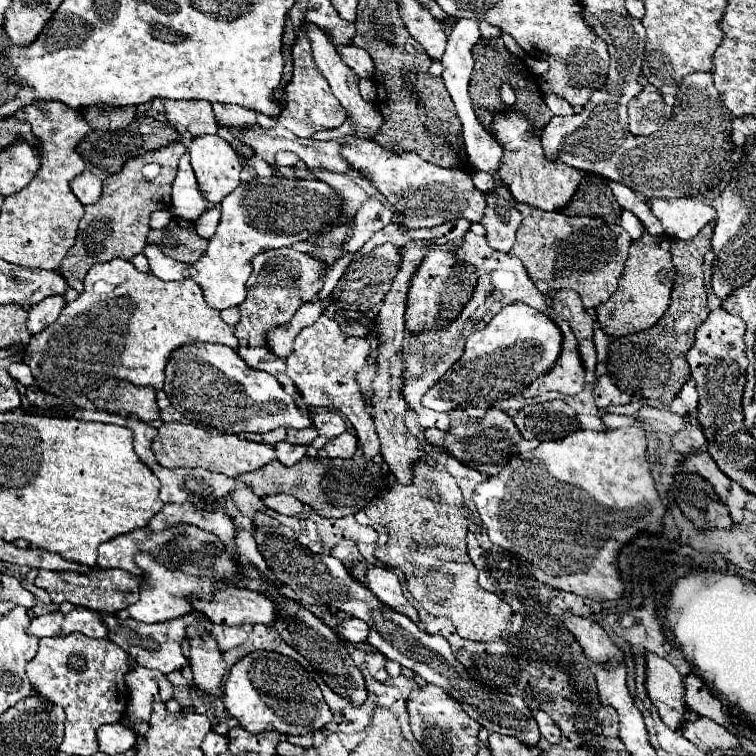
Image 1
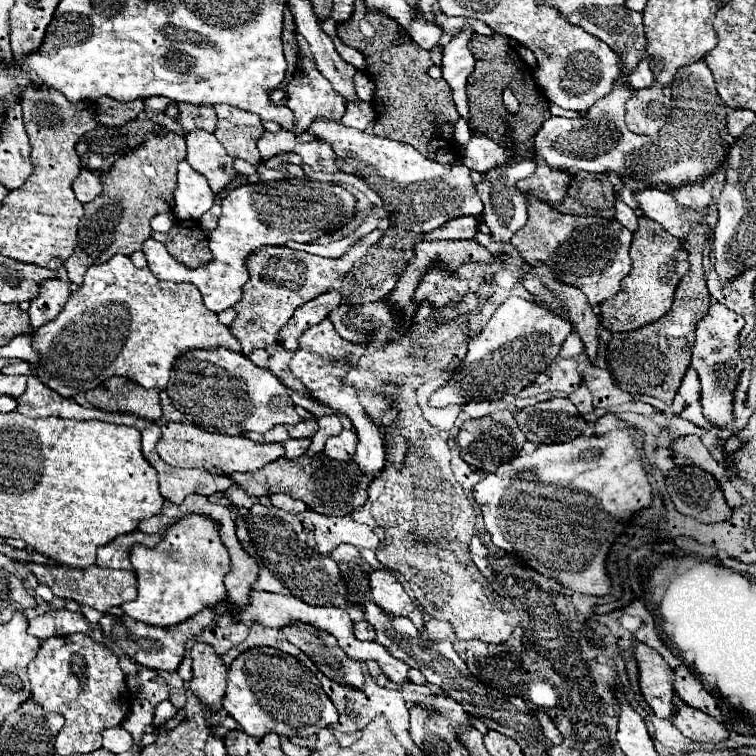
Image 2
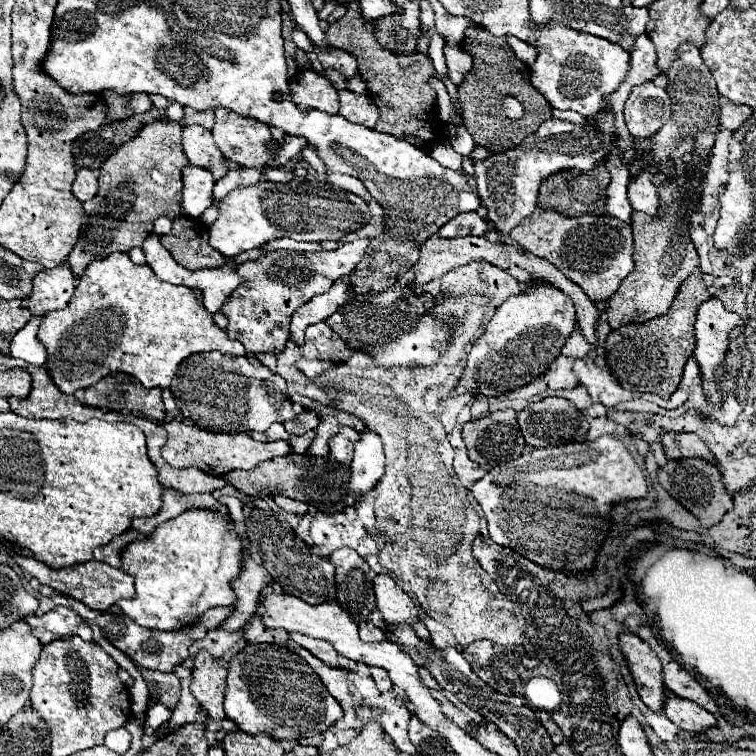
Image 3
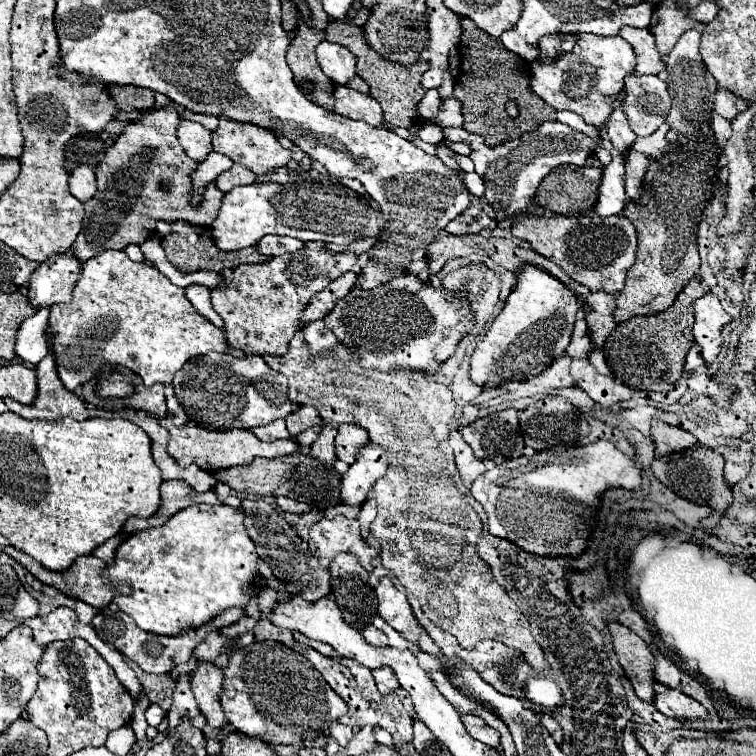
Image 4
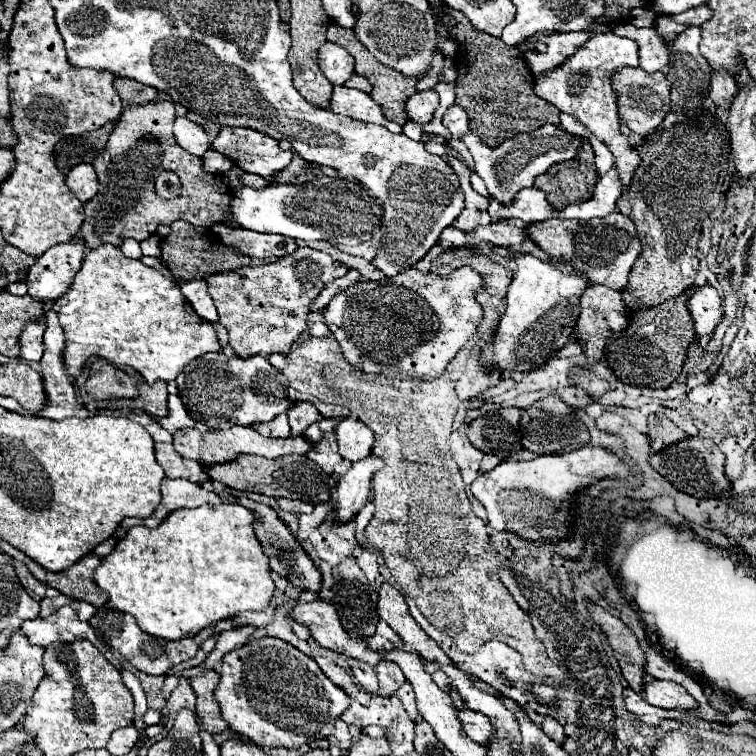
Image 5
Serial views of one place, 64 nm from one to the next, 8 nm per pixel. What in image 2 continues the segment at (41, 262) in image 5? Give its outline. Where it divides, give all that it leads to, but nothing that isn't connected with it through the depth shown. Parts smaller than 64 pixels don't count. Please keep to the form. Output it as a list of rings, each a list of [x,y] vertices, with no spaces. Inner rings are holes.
[[[48,278],[40,284],[40,292],[28,308],[32,328],[40,328],[44,322],[56,318],[56,314],[64,308],[66,300],[70,298],[70,284],[70,280],[62,278]]]

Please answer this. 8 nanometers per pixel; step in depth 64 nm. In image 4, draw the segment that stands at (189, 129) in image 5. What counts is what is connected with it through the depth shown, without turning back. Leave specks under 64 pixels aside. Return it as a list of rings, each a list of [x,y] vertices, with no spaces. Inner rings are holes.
[[[182,118],[178,124],[178,140],[186,154],[196,162],[202,162],[206,154],[212,152],[212,132],[196,122]]]

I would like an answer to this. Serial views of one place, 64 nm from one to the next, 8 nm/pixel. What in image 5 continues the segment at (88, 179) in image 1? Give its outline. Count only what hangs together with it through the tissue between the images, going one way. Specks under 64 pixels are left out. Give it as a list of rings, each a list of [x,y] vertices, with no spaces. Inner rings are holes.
[[[76,164],[68,176],[66,176],[66,186],[70,188],[70,192],[80,200],[80,202],[88,202],[90,198],[96,196],[98,192],[98,180],[96,180],[96,172],[92,164]]]

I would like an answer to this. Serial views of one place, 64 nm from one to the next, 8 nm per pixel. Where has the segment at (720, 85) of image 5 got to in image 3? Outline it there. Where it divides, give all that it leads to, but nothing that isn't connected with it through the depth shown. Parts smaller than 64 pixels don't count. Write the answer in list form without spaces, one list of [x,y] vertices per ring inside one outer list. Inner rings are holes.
[[[722,100],[722,106],[720,106],[720,122],[726,128],[736,130],[750,114],[752,114],[752,108],[748,108],[746,104],[734,104],[730,100]]]

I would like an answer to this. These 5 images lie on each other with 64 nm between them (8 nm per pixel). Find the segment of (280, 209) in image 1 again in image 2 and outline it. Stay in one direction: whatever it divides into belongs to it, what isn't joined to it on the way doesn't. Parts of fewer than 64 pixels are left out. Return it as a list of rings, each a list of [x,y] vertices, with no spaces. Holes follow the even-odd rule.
[[[280,180],[280,182],[254,182],[234,188],[222,200],[222,214],[218,218],[216,230],[210,232],[210,250],[214,260],[200,268],[186,268],[176,262],[162,243],[148,238],[144,242],[144,254],[148,260],[148,268],[158,280],[170,282],[188,282],[194,284],[202,296],[204,304],[212,312],[222,312],[234,306],[240,300],[242,286],[248,280],[248,270],[244,268],[246,256],[258,250],[262,244],[284,244],[288,240],[294,242],[314,242],[322,236],[334,234],[344,224],[354,218],[356,198],[334,184],[316,182],[316,180]]]

